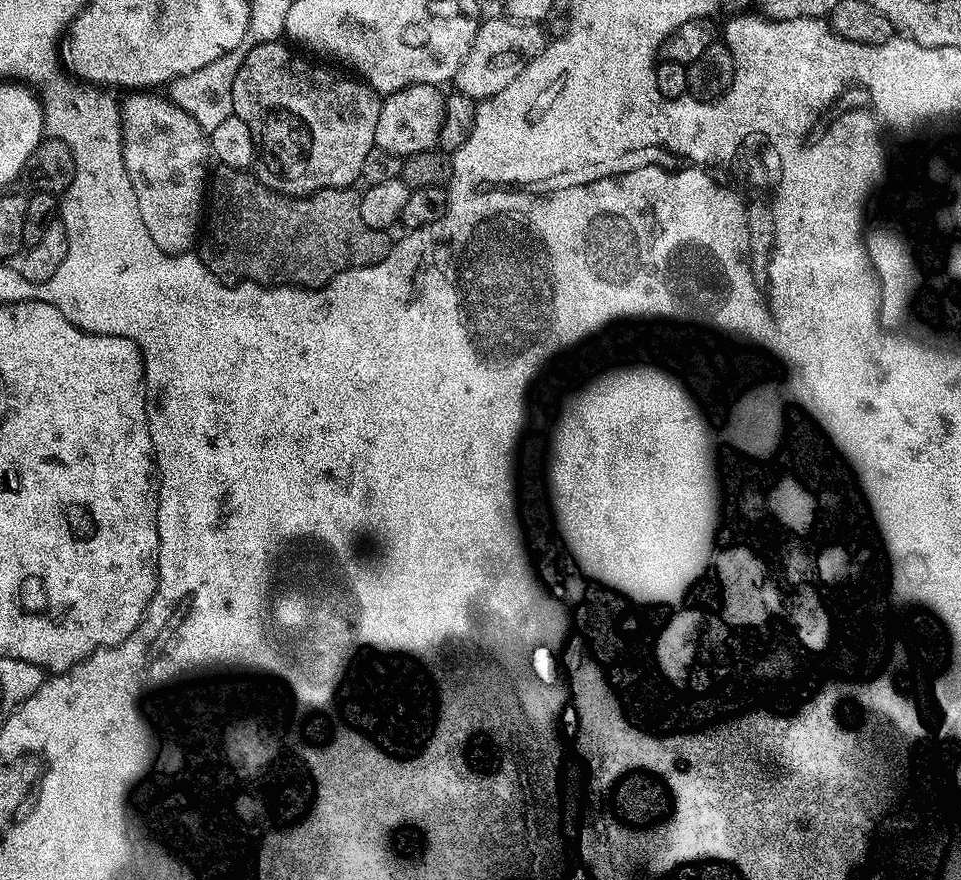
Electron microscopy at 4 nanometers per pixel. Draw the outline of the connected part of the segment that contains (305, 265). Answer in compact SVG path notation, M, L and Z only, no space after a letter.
M220 164L217 169L210 176L210 195L206 200L206 231L198 255L204 265L225 282L315 288L328 283L340 272L377 264L388 254L389 233L362 222L360 201L357 193L352 193L351 187L323 188L309 196L287 196L284 192L276 192L266 186L251 171L231 168L225 164Z

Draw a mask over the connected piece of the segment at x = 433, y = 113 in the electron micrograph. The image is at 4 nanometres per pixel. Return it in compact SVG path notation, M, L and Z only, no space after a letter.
M411 84L383 97L378 126L376 147L390 154L407 158L419 152L433 151L440 143L440 131L444 121L445 93L435 84Z

